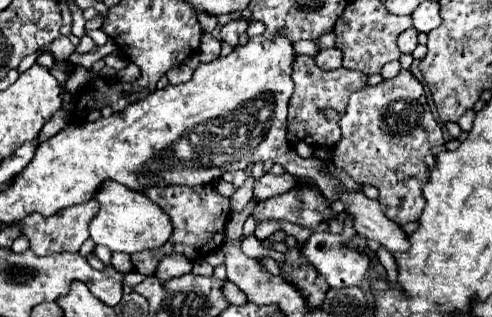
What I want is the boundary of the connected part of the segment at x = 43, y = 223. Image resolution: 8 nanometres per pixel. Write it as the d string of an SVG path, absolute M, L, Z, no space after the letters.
M90 200L84 204L76 204L72 208L64 208L48 218L34 212L32 216L26 216L24 220L16 222L16 226L20 226L22 236L26 236L30 240L30 250L36 252L38 256L50 256L56 252L78 252L80 246L84 244L84 240L88 240L88 236L90 236L88 224L96 216L98 208L100 208L100 204L96 200Z

